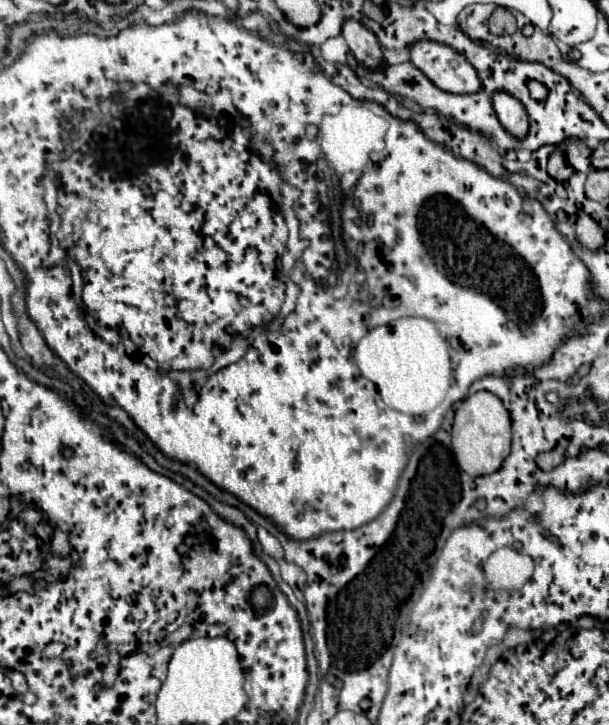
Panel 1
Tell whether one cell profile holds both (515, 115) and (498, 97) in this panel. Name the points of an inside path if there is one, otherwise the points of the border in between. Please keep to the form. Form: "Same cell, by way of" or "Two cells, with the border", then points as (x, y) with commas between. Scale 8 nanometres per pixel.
Same cell, by way of (509, 105)

